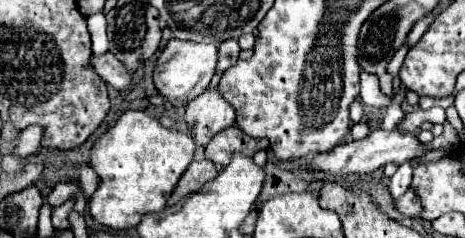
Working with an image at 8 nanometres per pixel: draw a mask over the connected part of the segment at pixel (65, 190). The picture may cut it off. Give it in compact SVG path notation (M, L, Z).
M61 182L61 184L57 184L55 190L47 196L47 204L49 204L51 208L57 208L57 206L61 206L65 200L69 200L71 194L77 194L77 190L79 190L79 186L77 186L75 182Z

